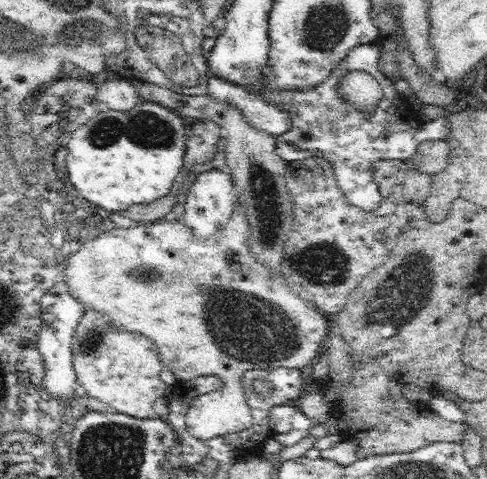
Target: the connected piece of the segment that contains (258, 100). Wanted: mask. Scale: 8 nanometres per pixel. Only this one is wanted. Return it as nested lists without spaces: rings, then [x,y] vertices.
[[[212,76],[208,80],[208,92],[218,100],[236,106],[246,121],[260,131],[280,135],[292,128],[292,117],[288,111],[268,103],[260,94],[250,94],[232,81]]]

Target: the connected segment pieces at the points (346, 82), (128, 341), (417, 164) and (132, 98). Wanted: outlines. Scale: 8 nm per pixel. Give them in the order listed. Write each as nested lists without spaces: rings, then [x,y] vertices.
[[[361,70],[346,73],[339,84],[339,95],[366,114],[372,113],[383,96],[373,76]]]
[[[87,308],[84,315],[80,317],[71,346],[73,367],[77,376],[76,382],[85,388],[86,396],[106,402],[117,413],[126,414],[139,420],[153,417],[151,405],[156,402],[158,396],[164,396],[167,385],[160,379],[163,366],[160,357],[158,357],[158,348],[152,346],[148,336],[142,336],[136,332],[124,332],[122,334],[114,328],[114,325],[110,324],[108,317],[96,310]]]
[[[428,140],[416,148],[409,164],[416,170],[435,175],[446,168],[451,146],[446,140]]]
[[[126,78],[98,81],[96,99],[111,110],[130,110],[141,100],[136,88]]]

